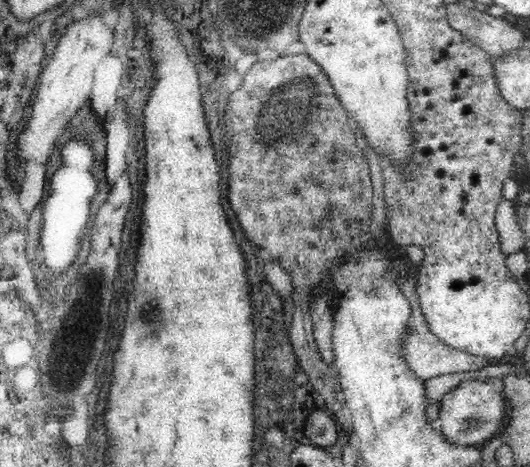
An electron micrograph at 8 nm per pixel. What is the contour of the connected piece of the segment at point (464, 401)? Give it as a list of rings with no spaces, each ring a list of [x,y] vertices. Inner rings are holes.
[[[503,378],[489,380],[467,380],[448,392],[440,401],[439,427],[446,440],[459,446],[478,446],[489,438],[494,438],[503,430],[505,422],[505,384]]]

